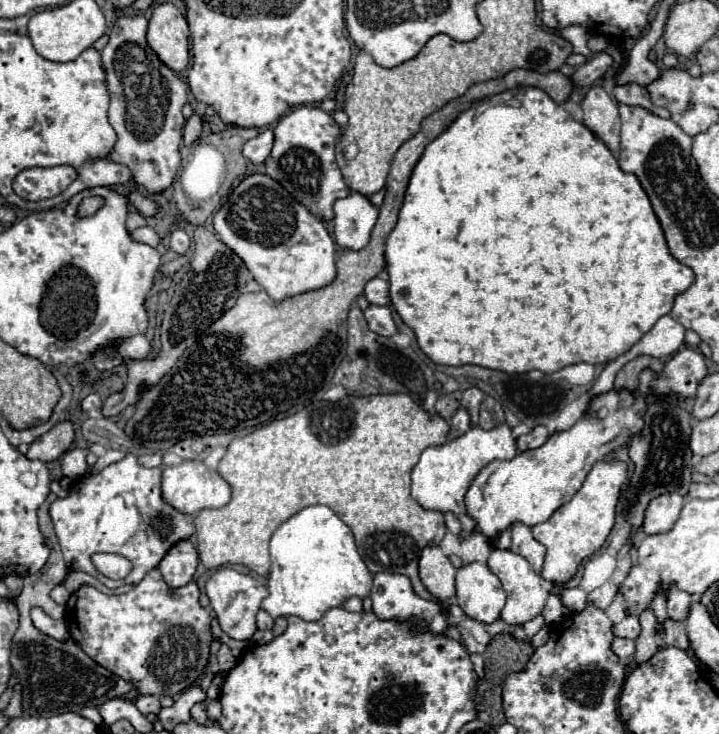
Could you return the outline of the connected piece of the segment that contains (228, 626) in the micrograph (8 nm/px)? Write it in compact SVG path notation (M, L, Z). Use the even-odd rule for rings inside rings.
M219 568L205 586L207 596L211 600L211 608L217 612L217 620L221 630L227 632L235 640L251 640L255 634L255 616L261 608L261 600L267 596L267 586L261 580L255 580L247 574L239 574L233 568Z

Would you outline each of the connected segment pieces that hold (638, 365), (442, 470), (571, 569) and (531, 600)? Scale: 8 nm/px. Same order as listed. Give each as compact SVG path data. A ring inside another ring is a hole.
M647 354L637 356L635 360L627 362L627 364L619 370L619 374L617 374L617 378L615 378L615 388L617 388L617 390L627 388L627 390L637 392L637 384L639 384L637 378L639 378L639 372L641 372L643 368L653 368L655 372L661 372L661 370L663 370L663 362L661 362L659 358L653 358L653 356L647 356Z
M501 424L493 430L483 430L479 426L473 426L467 434L461 438L427 448L417 466L413 468L413 486L411 496L425 508L425 510L437 510L437 512L453 512L455 516L461 516L467 512L465 508L465 494L475 480L475 476L491 462L491 460L511 460L517 454L517 444L511 434L511 428L507 424Z
M601 460L597 462L589 476L585 478L579 492L573 496L571 502L561 506L549 520L537 524L533 528L535 540L539 540L547 548L545 566L541 576L555 582L565 584L577 570L577 566L597 552L603 542L607 540L613 524L615 524L615 508L619 502L621 486L627 480L627 464L621 460Z
M493 550L489 560L487 560L487 566L491 568L493 574L497 574L497 578L501 580L501 584L503 584L503 588L507 592L507 602L505 602L505 606L501 610L501 618L507 624L521 626L521 624L533 620L537 614L541 614L549 592L543 590L539 574L535 570L531 570L529 562L523 556L513 554L511 550Z

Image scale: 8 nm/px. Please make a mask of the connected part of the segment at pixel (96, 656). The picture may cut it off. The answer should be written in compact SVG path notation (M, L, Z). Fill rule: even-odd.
M155 568L145 574L145 578L125 594L103 594L93 586L83 584L75 590L67 602L65 620L71 628L71 638L81 644L83 652L93 658L103 668L127 678L139 694L153 694L153 696L179 696L183 690L195 684L195 680L203 674L209 662L209 648L213 642L211 636L211 616L199 604L199 588L197 582L191 580L183 588L169 588Z

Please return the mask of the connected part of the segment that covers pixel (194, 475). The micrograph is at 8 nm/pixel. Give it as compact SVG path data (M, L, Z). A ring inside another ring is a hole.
M185 460L179 466L163 468L161 494L169 506L173 506L175 510L189 514L189 516L195 516L197 512L201 512L205 508L221 508L231 500L229 484L217 474L217 470L207 468L199 460Z

